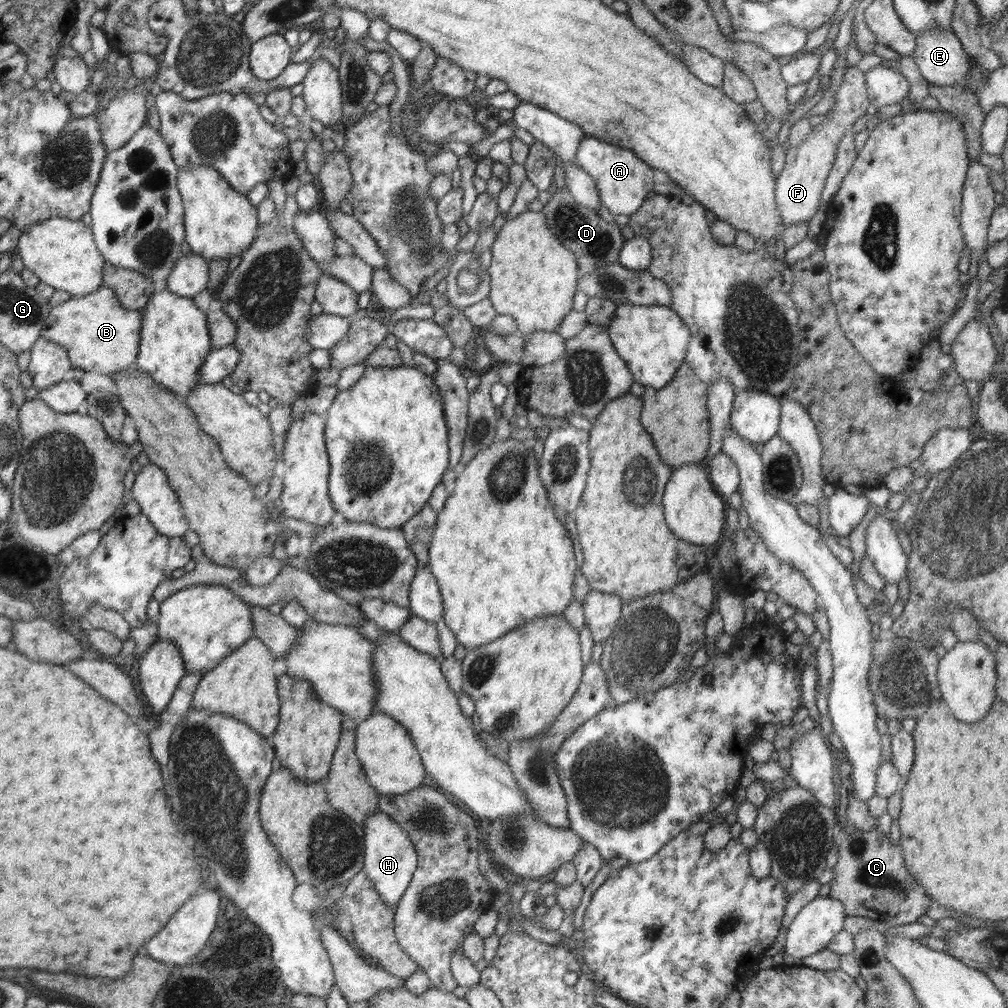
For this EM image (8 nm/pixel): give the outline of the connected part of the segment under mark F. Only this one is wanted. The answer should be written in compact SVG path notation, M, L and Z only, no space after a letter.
M847 66L840 71L842 84L836 90L834 106L828 113L826 122L812 129L812 133L796 148L786 151L784 168L775 182L776 210L783 220L783 226L808 223L820 208L821 194L830 169L835 161L838 146L856 121L872 110L866 85L866 74L857 67Z

